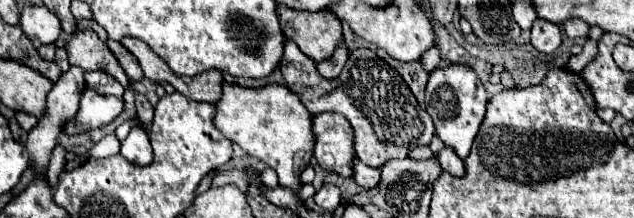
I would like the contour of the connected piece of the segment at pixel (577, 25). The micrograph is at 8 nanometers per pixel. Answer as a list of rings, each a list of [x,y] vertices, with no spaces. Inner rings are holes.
[[[566,19],[564,21],[564,31],[570,39],[586,39],[588,29],[590,29],[590,25],[584,23],[582,19]]]

